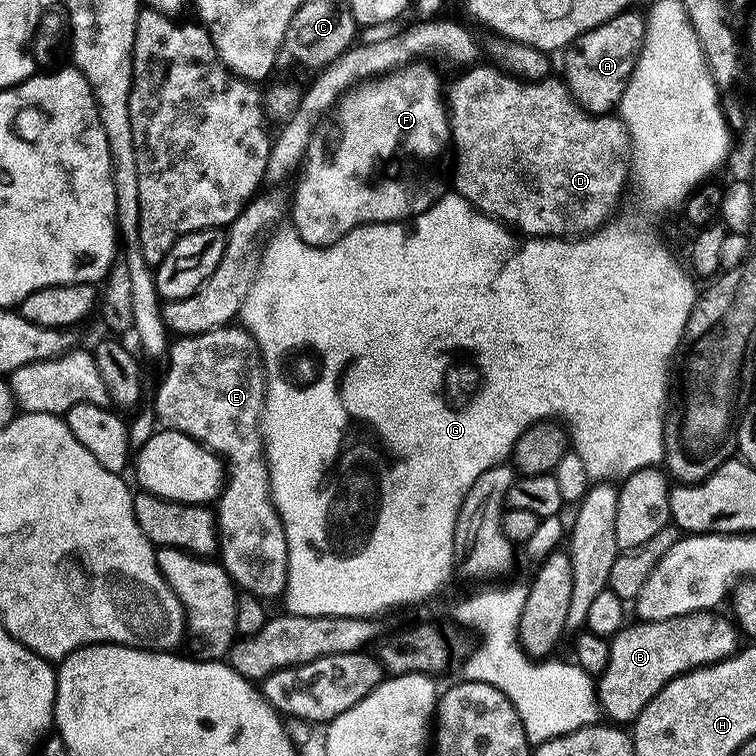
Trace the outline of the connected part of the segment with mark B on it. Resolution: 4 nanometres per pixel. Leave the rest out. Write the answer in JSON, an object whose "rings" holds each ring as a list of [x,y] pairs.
{"rings":[[[715,611],[695,612],[682,618],[674,618],[666,622],[649,624],[636,622],[636,625],[625,627],[624,631],[611,637],[610,666],[598,680],[598,699],[605,717],[609,716],[611,723],[616,726],[631,725],[650,706],[650,702],[666,686],[670,686],[672,680],[684,676],[688,672],[694,672],[697,668],[708,668],[712,664],[720,664],[723,660],[729,660],[738,651],[736,643],[742,640],[737,625],[731,619],[723,620],[716,616]]]}

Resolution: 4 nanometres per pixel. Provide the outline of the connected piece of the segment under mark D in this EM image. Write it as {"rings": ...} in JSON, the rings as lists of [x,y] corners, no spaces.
{"rings":[[[472,66],[460,81],[457,82],[446,96],[446,103],[450,109],[452,122],[452,137],[454,156],[456,152],[456,188],[455,191],[466,202],[470,202],[486,216],[507,224],[513,232],[524,238],[539,238],[542,240],[567,240],[569,238],[583,238],[593,232],[599,232],[605,224],[617,215],[620,208],[620,199],[624,191],[629,191],[632,180],[632,140],[623,120],[615,115],[592,116],[583,106],[572,97],[572,91],[560,78],[549,78],[529,82],[519,79],[499,67],[476,68]]]}

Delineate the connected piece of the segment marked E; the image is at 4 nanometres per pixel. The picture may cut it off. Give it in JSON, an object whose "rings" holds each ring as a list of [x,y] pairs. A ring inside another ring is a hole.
{"rings":[[[243,326],[219,328],[201,336],[185,336],[171,345],[171,360],[168,377],[165,378],[164,385],[156,396],[154,406],[159,423],[165,429],[180,432],[192,440],[200,441],[224,457],[230,467],[231,487],[232,484],[236,488],[252,488],[255,484],[271,485],[272,470],[265,458],[266,441],[262,435],[270,376],[255,336]]]}

